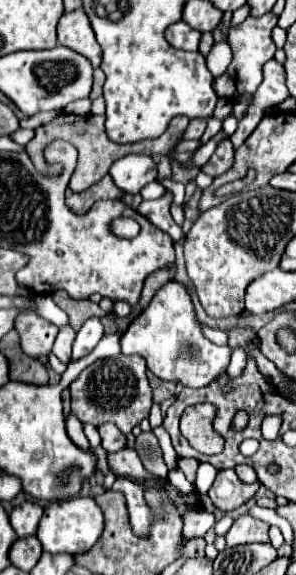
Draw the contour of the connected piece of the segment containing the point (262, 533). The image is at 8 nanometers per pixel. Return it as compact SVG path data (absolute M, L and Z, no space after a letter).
M242 513L242 515L238 515L238 519L230 527L230 531L226 533L226 545L236 547L236 545L244 545L244 543L266 543L266 541L270 541L268 529L270 529L268 523L258 521L254 517L250 517L248 513Z

